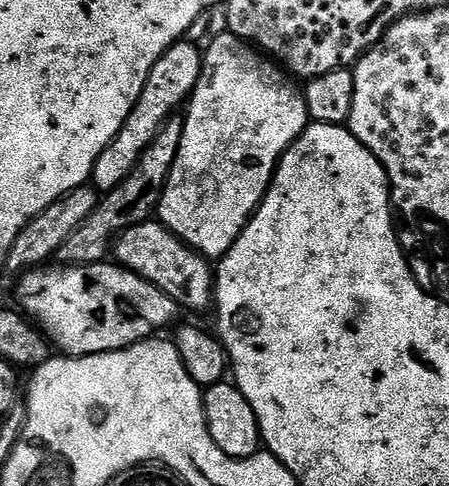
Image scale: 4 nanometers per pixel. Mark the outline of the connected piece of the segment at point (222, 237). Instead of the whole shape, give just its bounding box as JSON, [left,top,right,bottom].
[159,34,311,261]

